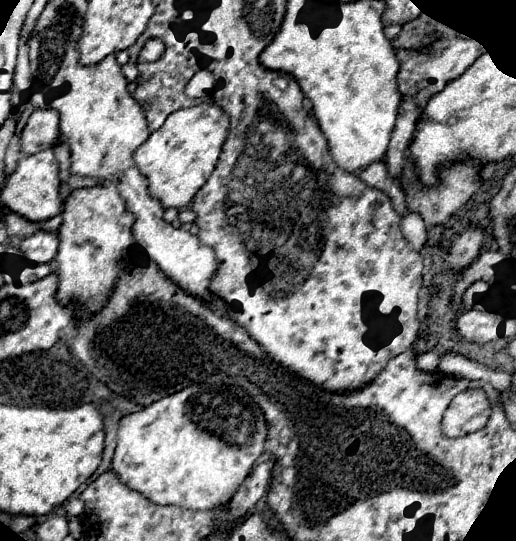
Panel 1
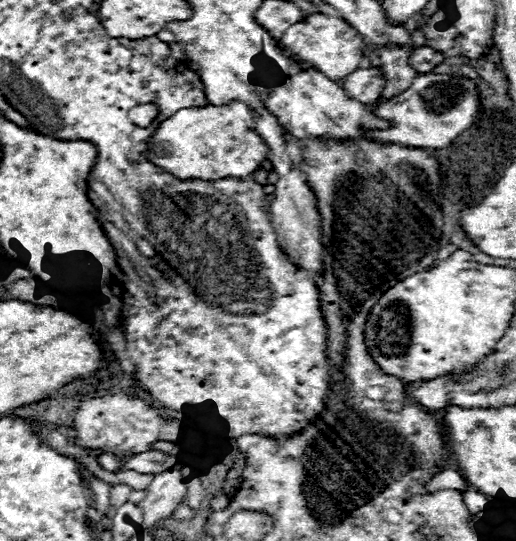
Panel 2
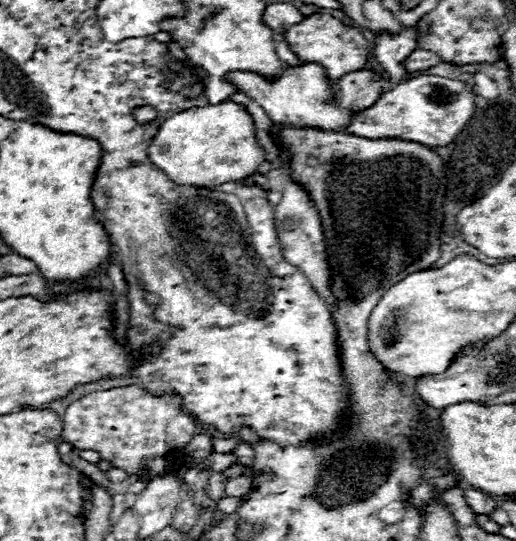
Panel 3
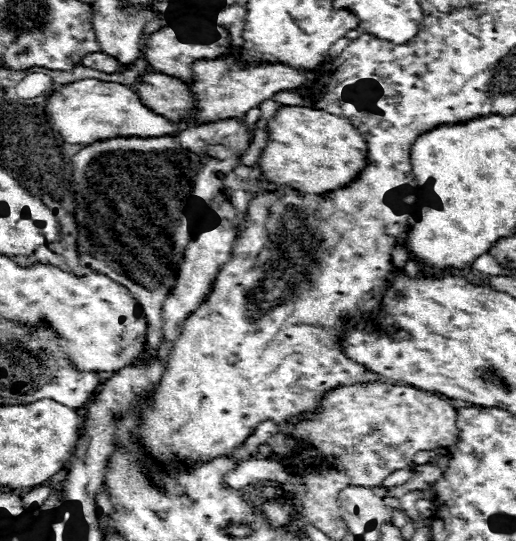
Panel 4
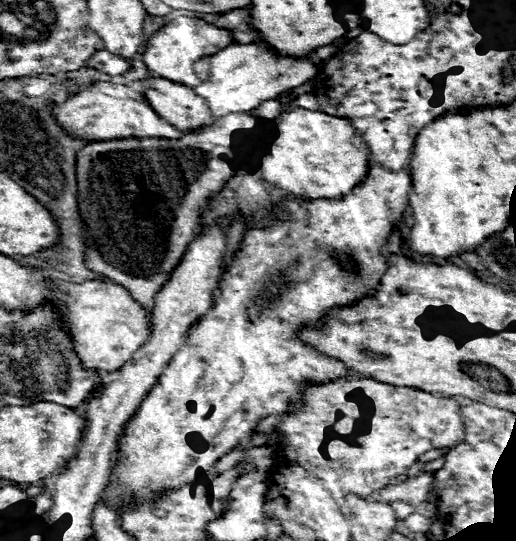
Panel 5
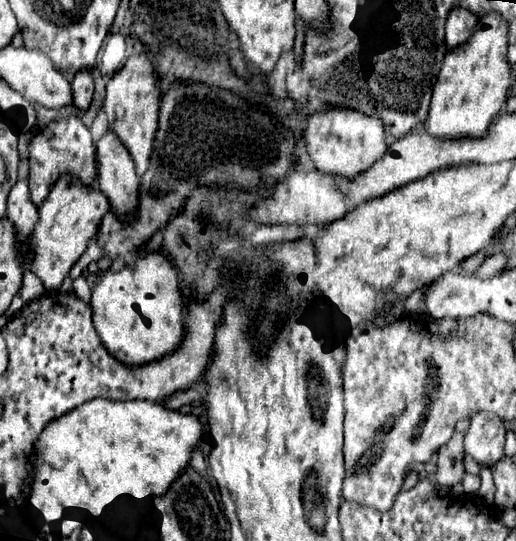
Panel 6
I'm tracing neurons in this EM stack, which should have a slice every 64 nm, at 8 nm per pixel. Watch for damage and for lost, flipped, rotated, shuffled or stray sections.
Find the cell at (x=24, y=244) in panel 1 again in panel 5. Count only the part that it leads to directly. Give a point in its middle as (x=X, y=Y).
(x=182, y=108)

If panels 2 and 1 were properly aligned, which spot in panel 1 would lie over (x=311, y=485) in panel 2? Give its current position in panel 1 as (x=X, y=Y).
(x=397, y=441)

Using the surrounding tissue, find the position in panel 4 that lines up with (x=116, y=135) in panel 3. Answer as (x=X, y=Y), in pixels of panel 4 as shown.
(x=399, y=135)

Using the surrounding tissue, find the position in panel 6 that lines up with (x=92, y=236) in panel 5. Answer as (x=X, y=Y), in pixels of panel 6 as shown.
(x=258, y=102)

